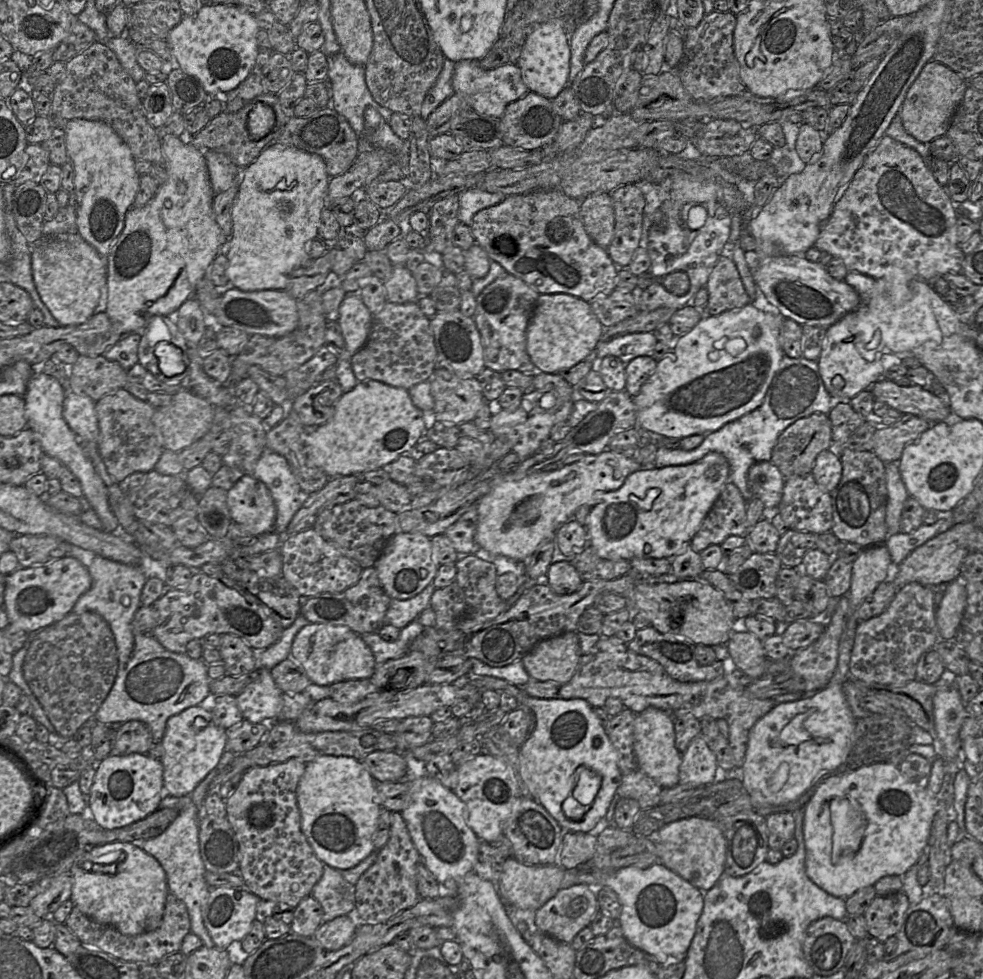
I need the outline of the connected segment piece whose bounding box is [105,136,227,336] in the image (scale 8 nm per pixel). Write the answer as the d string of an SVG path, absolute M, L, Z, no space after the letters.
M162 136L166 181L159 186L150 202L140 208L128 210L124 228L106 258L107 304L105 313L121 336L131 333L143 335L151 316L168 316L194 295L199 281L204 278L215 257L224 252L227 238L217 224L212 203L212 190L204 151L189 141L175 136Z

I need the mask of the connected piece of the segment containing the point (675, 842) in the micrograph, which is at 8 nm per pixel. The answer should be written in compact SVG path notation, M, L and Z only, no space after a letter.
M690 817L665 825L652 838L659 861L701 892L707 892L725 875L726 839L713 818Z

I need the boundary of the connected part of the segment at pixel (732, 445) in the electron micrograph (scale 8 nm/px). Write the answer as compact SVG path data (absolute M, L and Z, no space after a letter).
M784 354L779 369L768 388L763 403L752 412L731 421L719 430L705 434L703 442L693 450L659 447L653 468L686 465L697 462L710 452L725 456L729 463L729 481L736 485L746 501L753 497L748 484L748 470L757 462L770 461L779 435L792 423L813 413L828 415L835 405L821 378L817 361L803 356L790 358Z

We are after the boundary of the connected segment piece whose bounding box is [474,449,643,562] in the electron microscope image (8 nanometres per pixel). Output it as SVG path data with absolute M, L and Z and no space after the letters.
M606 449L598 455L585 456L570 465L555 471L536 471L524 478L514 480L512 473L496 474L492 478L492 488L477 502L478 521L474 539L476 543L492 556L505 556L525 562L546 538L555 538L557 529L573 518L575 511L583 506L593 507L595 492L609 492L619 489L626 478L643 467L633 457L627 457Z

